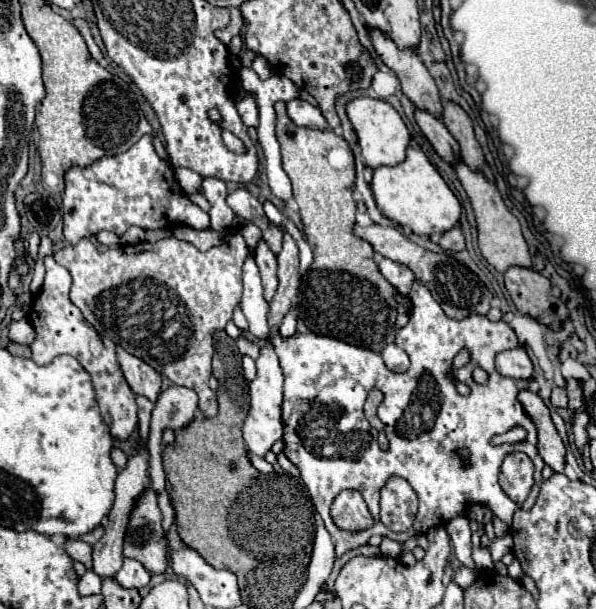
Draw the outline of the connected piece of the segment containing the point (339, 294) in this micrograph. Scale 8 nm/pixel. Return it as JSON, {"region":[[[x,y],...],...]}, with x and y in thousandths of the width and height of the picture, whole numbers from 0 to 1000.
{"region":[[[463,167],[463,227],[473,246],[473,273],[483,292],[490,296],[493,328],[503,342],[503,358],[510,368],[513,394],[523,407],[527,430],[513,447],[513,463],[507,453],[503,486],[500,486],[500,522],[517,535],[527,548],[544,548],[591,568],[617,571],[638,578],[644,568],[658,565],[664,555],[664,479],[638,450],[631,430],[624,427],[628,414],[624,404],[591,384],[594,355],[597,355],[597,332],[591,325],[591,302],[596,299],[596,266],[591,248],[577,227],[564,223],[554,213],[530,213],[530,210],[503,210],[497,207],[483,187],[477,167]]]}

